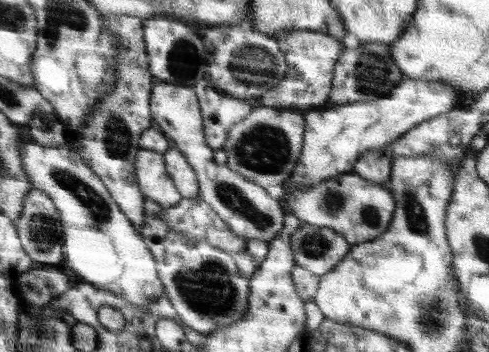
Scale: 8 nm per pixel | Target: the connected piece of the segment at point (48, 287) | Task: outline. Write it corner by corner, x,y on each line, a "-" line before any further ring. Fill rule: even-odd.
51,266
33,268
25,272
17,281
19,291
23,291
25,304
51,305
51,301
73,287
71,277
61,269
51,269

